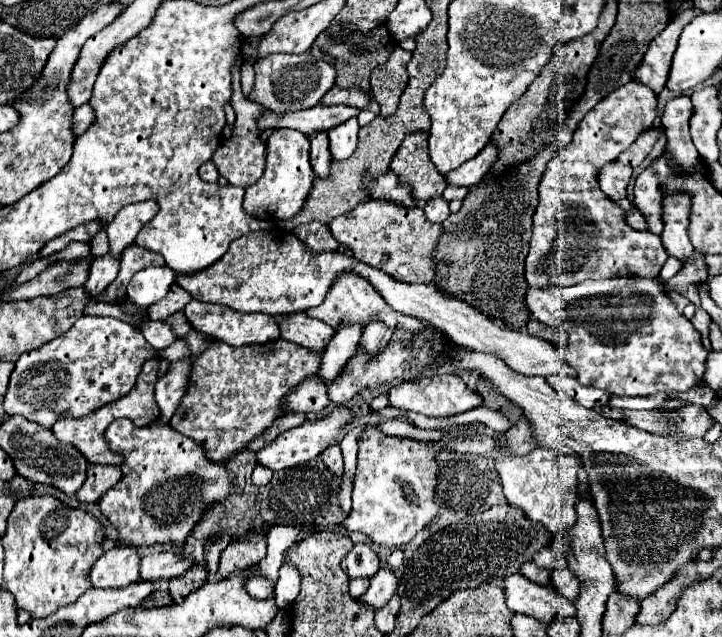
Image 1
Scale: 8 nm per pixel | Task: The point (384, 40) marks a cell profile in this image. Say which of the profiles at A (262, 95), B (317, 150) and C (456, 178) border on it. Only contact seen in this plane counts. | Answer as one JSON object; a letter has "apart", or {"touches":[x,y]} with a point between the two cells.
{"A":{"touches":[325,61]},"B":"apart","C":"apart"}

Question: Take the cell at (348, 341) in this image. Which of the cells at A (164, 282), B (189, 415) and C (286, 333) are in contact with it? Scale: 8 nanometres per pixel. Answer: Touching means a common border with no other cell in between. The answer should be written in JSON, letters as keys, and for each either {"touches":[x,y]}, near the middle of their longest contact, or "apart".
{"A":"apart","B":{"touches":[320,364]},"C":{"touches":[328,341]}}

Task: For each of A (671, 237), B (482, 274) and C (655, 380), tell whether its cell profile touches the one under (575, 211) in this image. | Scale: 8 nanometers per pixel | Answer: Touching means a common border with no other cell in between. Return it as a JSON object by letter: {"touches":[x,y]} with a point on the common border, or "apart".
{"A":{"touches":[663,246]},"B":{"touches":[532,218]},"C":{"touches":[593,279]}}

